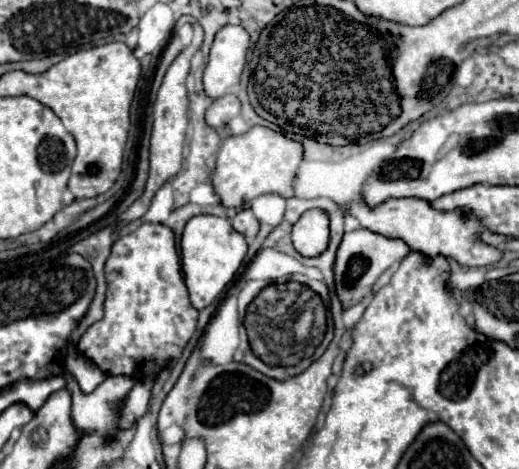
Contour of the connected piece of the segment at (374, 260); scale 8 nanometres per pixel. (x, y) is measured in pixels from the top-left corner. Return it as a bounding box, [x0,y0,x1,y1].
[334,230,410,308]

